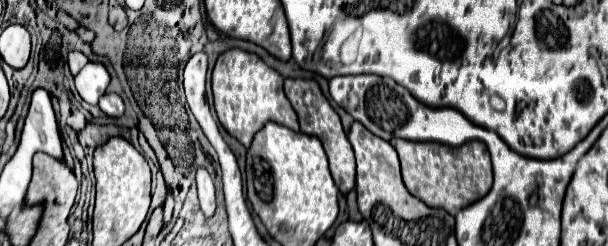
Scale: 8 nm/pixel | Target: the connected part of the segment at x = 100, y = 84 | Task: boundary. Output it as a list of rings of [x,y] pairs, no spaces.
[[[89,62],[75,76],[75,88],[79,96],[89,104],[97,104],[97,100],[105,94],[107,84],[109,84],[109,72],[101,62]]]

